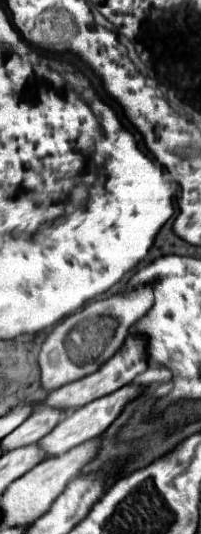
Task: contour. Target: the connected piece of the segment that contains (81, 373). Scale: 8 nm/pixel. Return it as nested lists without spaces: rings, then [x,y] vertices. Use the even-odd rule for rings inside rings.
[[[137,287],[127,293],[117,293],[107,297],[105,301],[93,301],[81,311],[65,317],[55,325],[55,329],[47,335],[41,353],[41,387],[45,391],[55,391],[67,383],[83,379],[85,375],[95,373],[105,361],[109,361],[125,343],[129,335],[129,327],[145,315],[153,305],[151,287]]]

